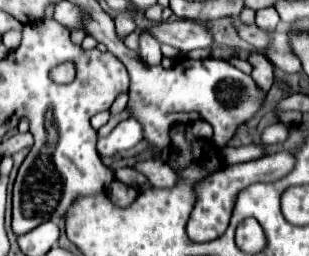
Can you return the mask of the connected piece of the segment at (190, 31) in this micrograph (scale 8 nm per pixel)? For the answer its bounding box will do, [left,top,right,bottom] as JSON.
[145,20,213,52]

